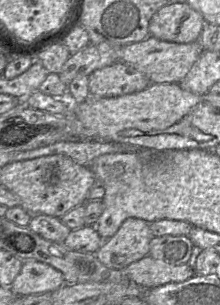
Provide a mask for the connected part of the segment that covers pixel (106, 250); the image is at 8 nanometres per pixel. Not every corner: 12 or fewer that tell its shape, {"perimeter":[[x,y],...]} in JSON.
{"perimeter":[[126,219],[95,253],[102,264],[124,270],[149,256],[149,224]]}

